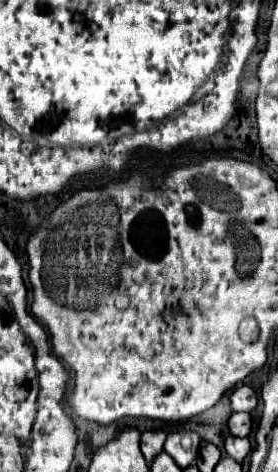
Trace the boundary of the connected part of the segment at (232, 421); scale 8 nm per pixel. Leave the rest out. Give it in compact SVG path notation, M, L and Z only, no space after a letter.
M233 413L229 417L229 431L235 437L249 437L249 433L251 433L251 417L249 417L249 413Z

